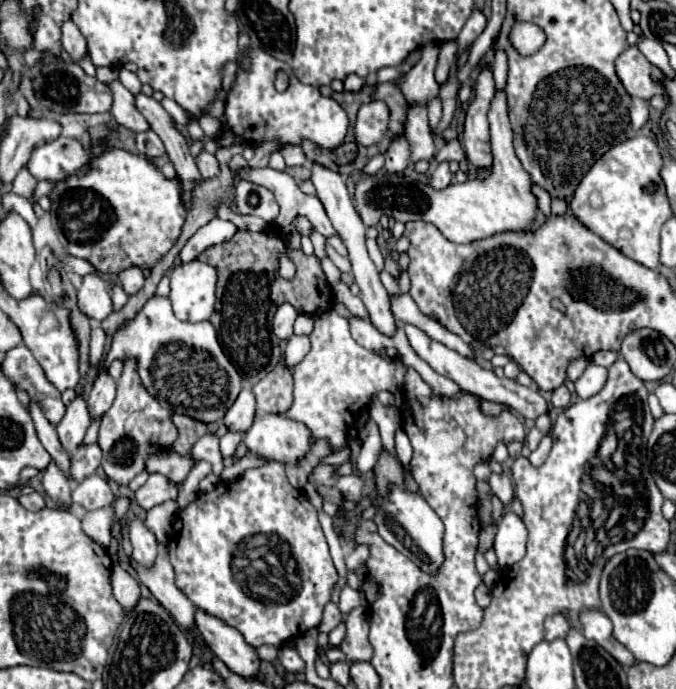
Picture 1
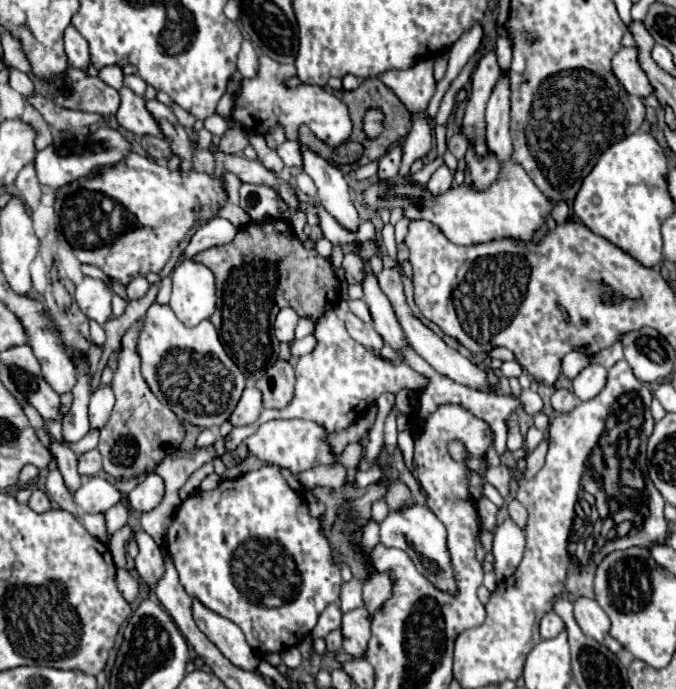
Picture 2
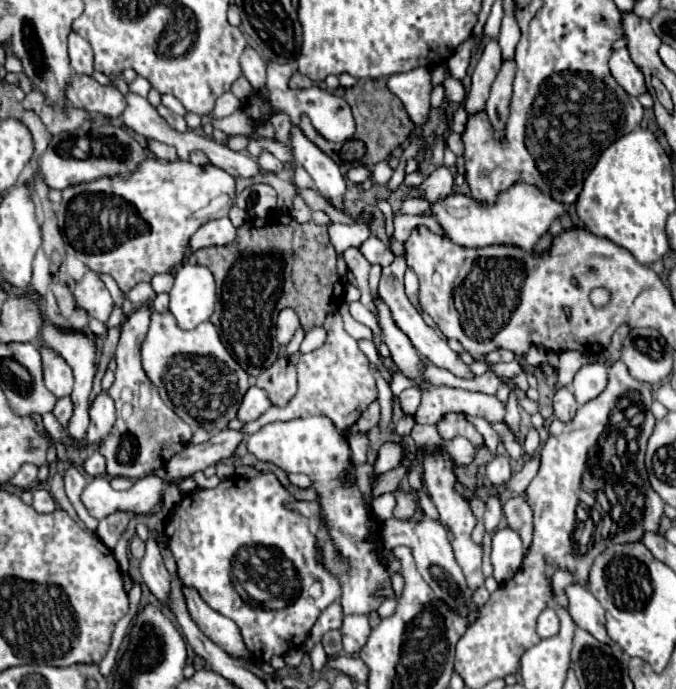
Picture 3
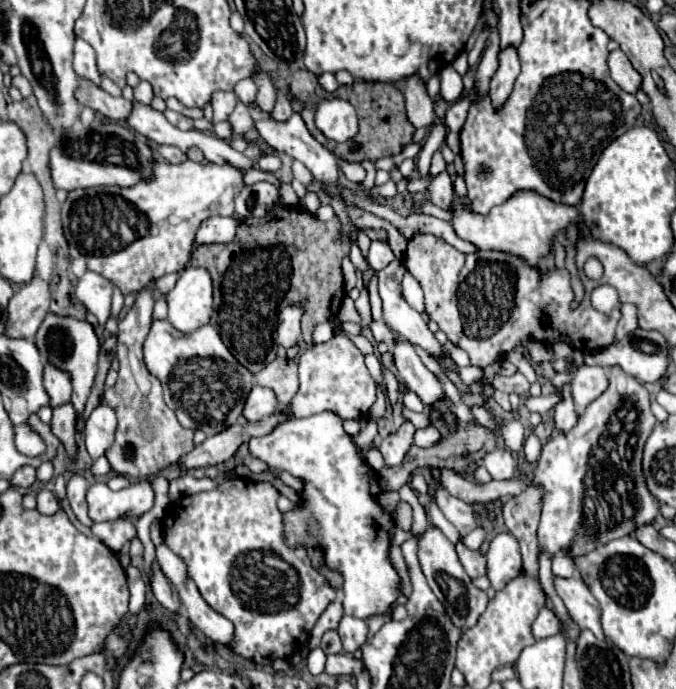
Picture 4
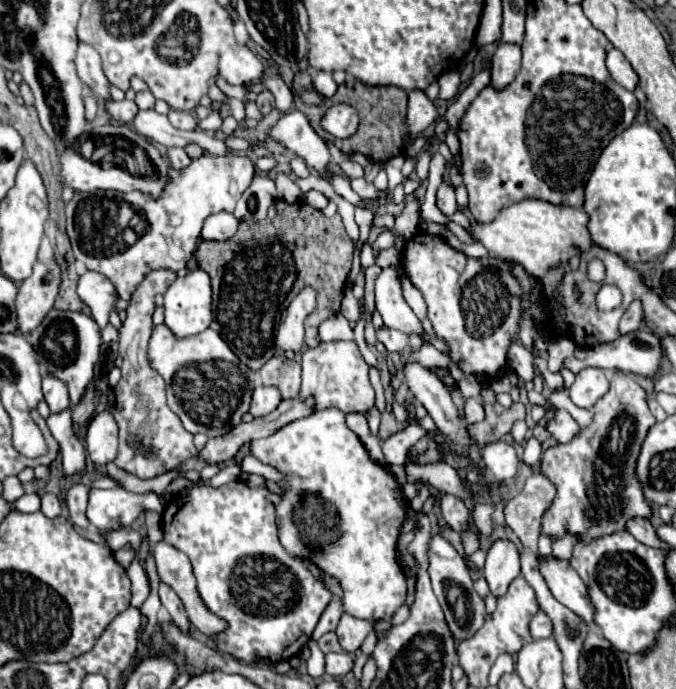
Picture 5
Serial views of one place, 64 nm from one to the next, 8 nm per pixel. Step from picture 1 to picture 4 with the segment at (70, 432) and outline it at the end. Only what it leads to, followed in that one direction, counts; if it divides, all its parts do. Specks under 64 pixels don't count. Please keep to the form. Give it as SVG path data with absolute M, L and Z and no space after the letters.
M48 314L44 318L44 322L40 324L40 328L38 328L36 346L40 350L42 360L48 360L54 366L60 366L62 370L70 372L72 386L74 386L72 404L76 408L76 414L80 416L84 412L84 406L86 406L86 400L88 400L88 394L90 394L90 388L92 388L92 382L94 382L94 376L96 376L96 364L98 364L100 342L96 338L94 328L88 322L74 320L70 316Z

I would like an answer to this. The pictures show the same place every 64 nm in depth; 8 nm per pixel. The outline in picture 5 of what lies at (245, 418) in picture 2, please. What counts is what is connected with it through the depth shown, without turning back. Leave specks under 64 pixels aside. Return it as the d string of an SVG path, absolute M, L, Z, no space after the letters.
M258 386L254 388L252 392L252 402L250 402L250 414L254 418L260 418L260 416L266 416L270 414L272 410L276 410L276 406L280 404L280 392L278 390L272 390L272 386Z

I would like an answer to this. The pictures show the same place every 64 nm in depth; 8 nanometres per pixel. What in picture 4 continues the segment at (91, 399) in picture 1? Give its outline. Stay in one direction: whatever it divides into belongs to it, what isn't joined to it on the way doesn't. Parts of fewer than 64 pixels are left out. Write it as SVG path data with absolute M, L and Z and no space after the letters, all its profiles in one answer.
M100 402L86 420L84 436L86 448L92 458L104 456L104 450L112 446L112 438L116 432L116 412L106 402Z

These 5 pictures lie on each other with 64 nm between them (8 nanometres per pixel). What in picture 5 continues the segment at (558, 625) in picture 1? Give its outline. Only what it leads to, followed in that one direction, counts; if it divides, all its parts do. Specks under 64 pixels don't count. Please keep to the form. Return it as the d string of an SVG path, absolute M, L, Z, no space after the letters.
M538 612L530 622L530 632L534 638L550 638L552 636L552 620L546 616L546 612Z

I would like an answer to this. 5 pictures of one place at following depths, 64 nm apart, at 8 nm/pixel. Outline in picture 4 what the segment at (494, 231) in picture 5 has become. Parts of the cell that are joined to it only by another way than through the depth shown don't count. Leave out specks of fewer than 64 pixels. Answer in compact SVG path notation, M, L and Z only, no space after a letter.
M518 190L504 204L494 206L488 214L478 214L466 208L464 202L454 200L450 210L450 224L458 238L474 244L478 250L504 250L510 254L520 254L530 266L536 266L540 258L548 254L552 238L568 224L580 222L580 212L574 206L554 202L540 196L534 190Z

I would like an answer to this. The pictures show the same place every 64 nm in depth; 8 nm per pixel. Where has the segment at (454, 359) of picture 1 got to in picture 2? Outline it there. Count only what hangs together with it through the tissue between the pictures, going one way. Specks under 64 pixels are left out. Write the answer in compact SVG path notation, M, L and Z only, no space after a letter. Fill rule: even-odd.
M384 268L384 270L378 274L378 282L380 282L384 294L390 298L390 302L392 302L392 306L394 306L394 312L396 312L396 316L398 316L398 322L400 322L404 334L406 334L408 344L410 344L410 346L412 346L412 348L414 348L414 350L416 350L416 352L418 352L436 372L448 376L450 380L454 380L454 382L458 382L458 384L464 384L464 386L472 388L472 390L482 390L482 392L500 394L500 388L494 388L494 390L490 388L486 370L482 370L480 366L476 366L474 362L470 362L468 358L464 358L458 350L450 348L450 346L448 346L434 330L430 330L420 318L412 318L412 310L410 310L410 306L408 306L404 294L402 294L402 282L400 282L398 270L386 270L386 268ZM522 390L520 404L522 404L524 412L530 414L530 416L534 416L536 412L542 410L542 398L536 392L532 392L532 390Z

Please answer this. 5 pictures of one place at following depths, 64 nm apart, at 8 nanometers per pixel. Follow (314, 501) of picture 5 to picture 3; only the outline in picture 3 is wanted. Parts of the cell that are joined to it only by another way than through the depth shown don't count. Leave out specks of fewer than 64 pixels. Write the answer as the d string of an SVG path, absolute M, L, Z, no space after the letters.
M298 418L298 420L288 420L288 422L272 422L272 424L262 426L256 434L252 434L248 438L248 450L258 460L270 462L278 468L284 468L284 472L302 472L312 478L312 482L314 482L312 488L320 496L318 502L322 504L322 516L328 524L330 538L334 540L342 558L350 566L348 582L346 582L346 586L342 586L342 610L344 610L344 614L368 614L370 610L378 610L382 598L374 598L372 592L376 588L390 586L390 576L388 576L388 570L380 564L380 542L370 540L372 526L376 524L372 518L372 512L364 504L360 490L348 478L348 470L352 466L350 464L350 448L348 448L348 442L344 440L342 432L336 430L336 426L332 426L332 422L328 422L328 418Z

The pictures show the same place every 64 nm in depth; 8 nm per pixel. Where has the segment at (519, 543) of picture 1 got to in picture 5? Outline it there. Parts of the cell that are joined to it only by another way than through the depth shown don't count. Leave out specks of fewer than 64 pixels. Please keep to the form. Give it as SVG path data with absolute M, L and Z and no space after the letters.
M494 540L484 566L484 578L494 596L508 590L510 582L520 574L520 556L512 540Z

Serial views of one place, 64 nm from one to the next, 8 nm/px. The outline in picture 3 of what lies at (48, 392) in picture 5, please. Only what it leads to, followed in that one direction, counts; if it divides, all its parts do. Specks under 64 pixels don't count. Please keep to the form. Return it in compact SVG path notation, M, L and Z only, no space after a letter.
M42 340L38 342L38 350L42 356L46 388L52 390L56 394L56 398L68 396L72 392L72 386L74 386L72 368L64 362L64 358L58 352L54 352L52 348L46 348Z

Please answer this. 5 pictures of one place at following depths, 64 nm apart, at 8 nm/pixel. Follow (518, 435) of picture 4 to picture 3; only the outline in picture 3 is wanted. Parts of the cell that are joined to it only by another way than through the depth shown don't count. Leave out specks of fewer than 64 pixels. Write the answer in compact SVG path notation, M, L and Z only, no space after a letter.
M494 423L491 424L491 426L501 438L501 441L509 456L514 460L518 460L523 454L523 449L519 442L517 442L514 438L512 431L508 428L508 426L506 426L506 423Z

